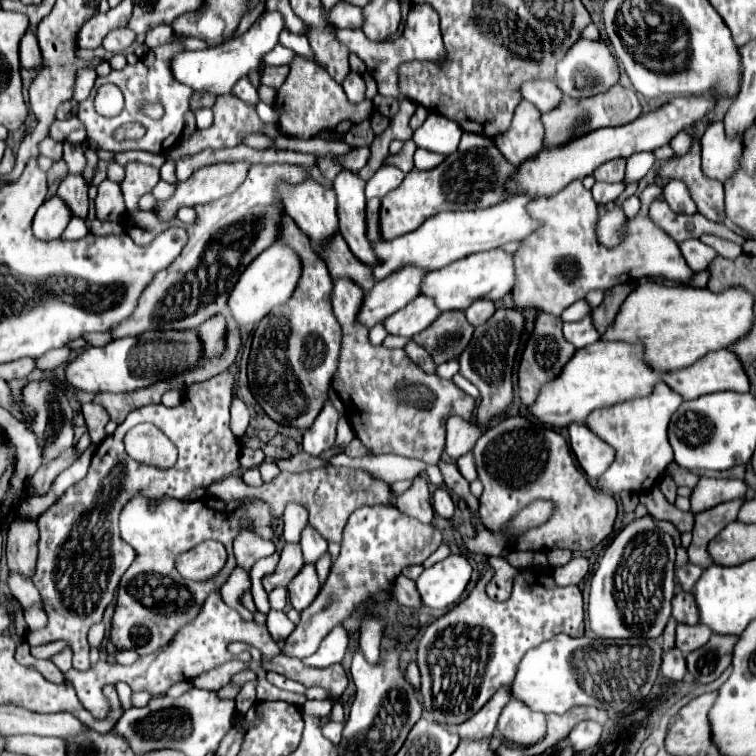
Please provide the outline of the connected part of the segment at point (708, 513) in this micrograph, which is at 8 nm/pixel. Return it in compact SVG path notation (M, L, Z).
M730 500L694 516L694 530L692 530L694 536L692 536L692 544L688 546L690 562L702 568L708 568L712 564L710 556L706 556L706 546L724 526L736 520L740 506L742 500Z

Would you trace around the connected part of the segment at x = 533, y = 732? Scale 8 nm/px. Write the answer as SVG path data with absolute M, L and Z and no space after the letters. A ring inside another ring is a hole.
M512 698L498 720L498 732L520 746L530 746L544 738L546 734L546 718L542 712L532 712L524 702Z

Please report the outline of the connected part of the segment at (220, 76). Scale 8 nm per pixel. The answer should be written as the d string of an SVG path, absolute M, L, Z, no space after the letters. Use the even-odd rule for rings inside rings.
M264 12L252 24L252 28L236 40L228 40L222 46L208 48L208 50L176 54L172 60L172 72L176 80L180 80L182 84L188 84L196 92L210 92L214 96L228 94L242 76L246 76L250 70L260 66L262 56L268 54L278 44L278 34L282 32L282 28L284 28L284 20L278 12Z

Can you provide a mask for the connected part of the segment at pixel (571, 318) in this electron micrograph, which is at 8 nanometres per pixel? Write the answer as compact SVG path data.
M578 300L576 304L572 304L572 306L568 306L564 312L562 312L562 320L564 322L576 322L576 320L580 320L580 318L584 318L584 316L590 316L592 314L592 306L586 302L586 300Z

